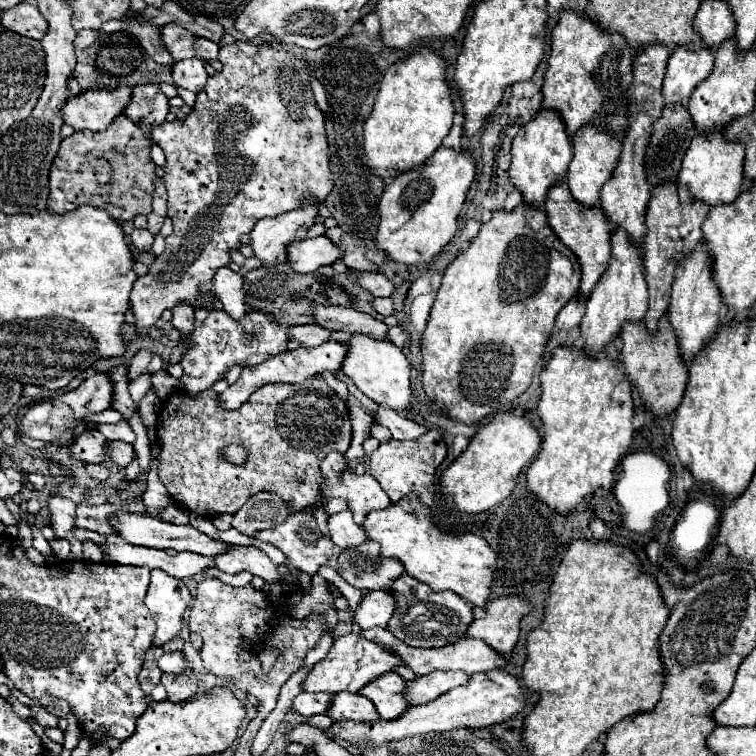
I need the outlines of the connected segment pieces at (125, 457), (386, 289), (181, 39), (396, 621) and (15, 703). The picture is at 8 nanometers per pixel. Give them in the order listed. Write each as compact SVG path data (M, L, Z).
M108 441L108 451L118 467L126 467L134 457L134 447L124 441Z
M356 273L356 281L362 283L366 291L370 291L374 297L390 297L394 291L394 285L382 275L382 273Z
M176 23L164 25L160 29L160 37L162 37L162 43L168 49L168 53L174 57L174 61L180 61L180 59L196 55L194 49L192 49L192 43L194 43L196 35L192 35L190 31L186 31L180 25L176 25Z
M408 575L394 579L388 591L396 601L396 611L386 629L410 647L432 649L432 647L450 645L464 637L466 625L470 625L470 621L474 619L472 605L466 599L450 591L432 591L426 583Z
M10 695L8 697L8 703L12 705L12 711L20 717L20 719L28 719L28 713L32 713L32 709L28 707L28 705L24 705L24 703L20 703L14 695Z

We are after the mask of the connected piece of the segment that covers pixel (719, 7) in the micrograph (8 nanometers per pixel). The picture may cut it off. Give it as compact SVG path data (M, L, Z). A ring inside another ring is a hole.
M702 1L698 15L694 17L694 31L702 37L710 51L718 51L724 41L732 39L734 21L730 21L726 1Z

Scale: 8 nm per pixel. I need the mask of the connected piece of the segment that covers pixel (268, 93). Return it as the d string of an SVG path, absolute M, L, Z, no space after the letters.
M234 43L220 47L220 55L218 55L220 63L222 63L222 71L218 71L216 75L212 75L208 79L208 83L204 85L204 89L198 93L198 99L192 107L192 111L184 117L184 119L176 119L172 123L160 123L158 127L154 127L152 131L152 139L154 143L158 143L162 147L162 151L166 153L166 165L164 165L164 179L166 179L166 191L168 191L168 217L174 223L174 233L170 237L166 237L166 251L162 255L158 255L154 259L154 263L150 265L148 273L138 277L132 293L130 293L130 307L134 311L134 329L150 329L162 315L162 311L172 309L178 301L188 301L190 305L198 307L196 297L202 291L210 291L212 289L212 277L214 271L218 267L224 267L230 263L228 251L230 249L238 249L240 247L240 235L242 233L250 233L252 227L256 225L258 219L262 217L276 217L282 215L286 211L292 209L300 209L302 205L310 203L310 201L324 201L324 197L330 193L332 189L332 175L328 169L328 141L326 141L326 131L324 131L324 117L316 105L316 99L308 87L310 81L310 69L306 67L306 63L302 59L298 59L296 55L292 55L290 51L286 51L280 43L270 43L270 45L260 45L260 51L254 57L246 57Z

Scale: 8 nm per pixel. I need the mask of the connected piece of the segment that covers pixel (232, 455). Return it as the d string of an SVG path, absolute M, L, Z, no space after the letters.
M226 447L224 455L232 463L244 463L246 461L246 451L242 447Z

